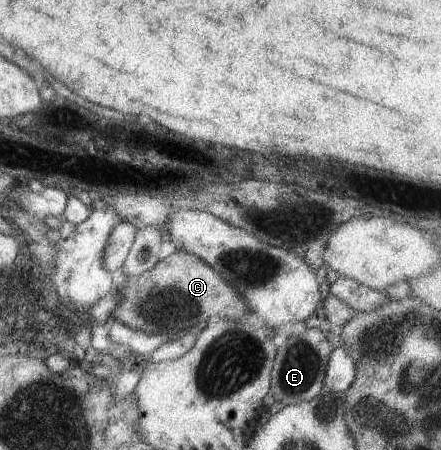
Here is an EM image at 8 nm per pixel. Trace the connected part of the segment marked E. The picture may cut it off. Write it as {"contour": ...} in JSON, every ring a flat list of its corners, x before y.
{"contour":[[307,329,300,335,292,335,276,351,270,391,283,406,296,405,317,397,323,390,327,367,332,351,335,349,328,340,328,333,320,329]]}

